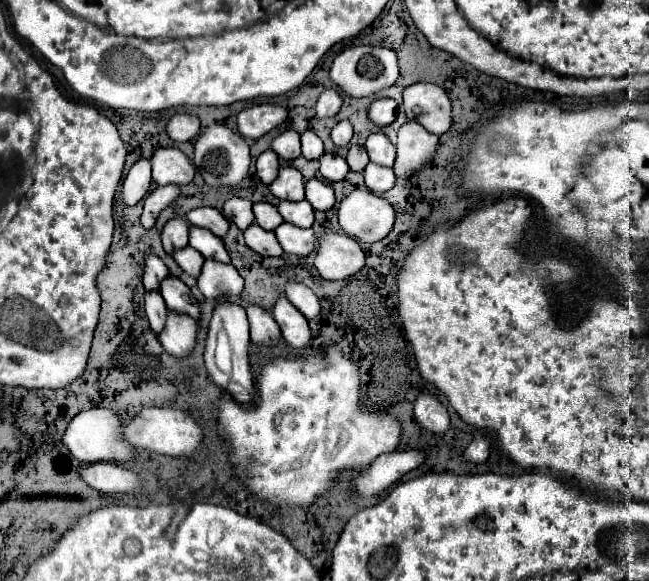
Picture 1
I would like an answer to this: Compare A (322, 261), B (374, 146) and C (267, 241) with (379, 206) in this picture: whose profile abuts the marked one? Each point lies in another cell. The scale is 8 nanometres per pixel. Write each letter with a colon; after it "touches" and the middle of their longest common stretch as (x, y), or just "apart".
A: touches (352, 236)
B: apart
C: apart

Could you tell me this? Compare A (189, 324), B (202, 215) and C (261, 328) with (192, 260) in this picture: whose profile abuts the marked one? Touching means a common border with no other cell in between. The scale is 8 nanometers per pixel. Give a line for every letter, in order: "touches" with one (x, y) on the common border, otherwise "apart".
A: apart
B: apart
C: apart

